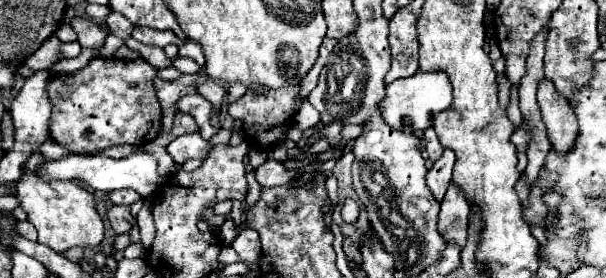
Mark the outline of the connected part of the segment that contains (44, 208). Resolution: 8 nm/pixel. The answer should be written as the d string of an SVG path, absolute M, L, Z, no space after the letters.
M36 151L34 155L30 155L30 159L28 159L26 165L24 165L24 175L22 175L22 179L18 181L18 185L16 185L16 189L18 189L16 197L20 199L20 207L28 213L28 221L30 221L30 223L36 227L36 231L38 231L38 243L50 247L52 251L56 251L56 253L60 253L60 255L66 253L66 251L72 249L72 247L82 247L82 249L86 249L86 247L98 247L98 245L102 243L102 239L104 239L104 223L102 223L100 215L96 213L92 193L88 193L86 189L82 189L82 185L80 185L78 181L42 181L42 179L34 173L34 169L36 169L40 163L44 163L44 159L42 159L42 155L40 155L38 151Z

